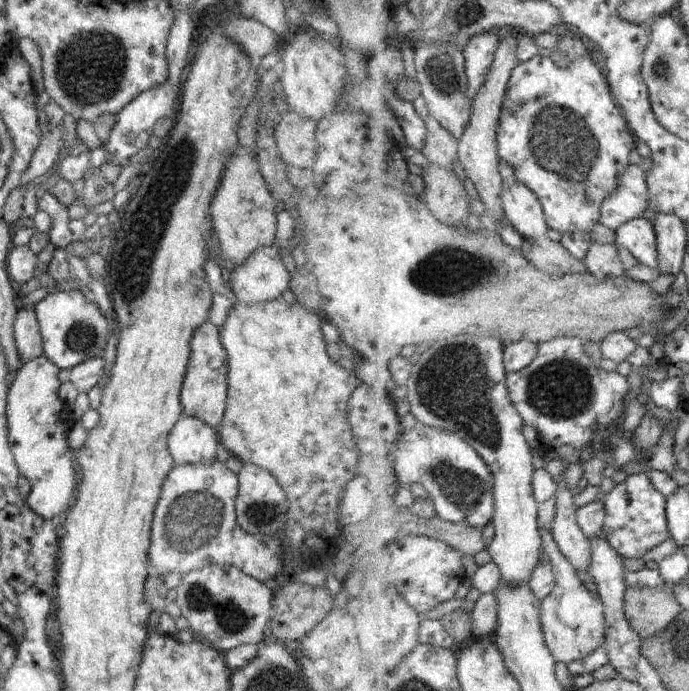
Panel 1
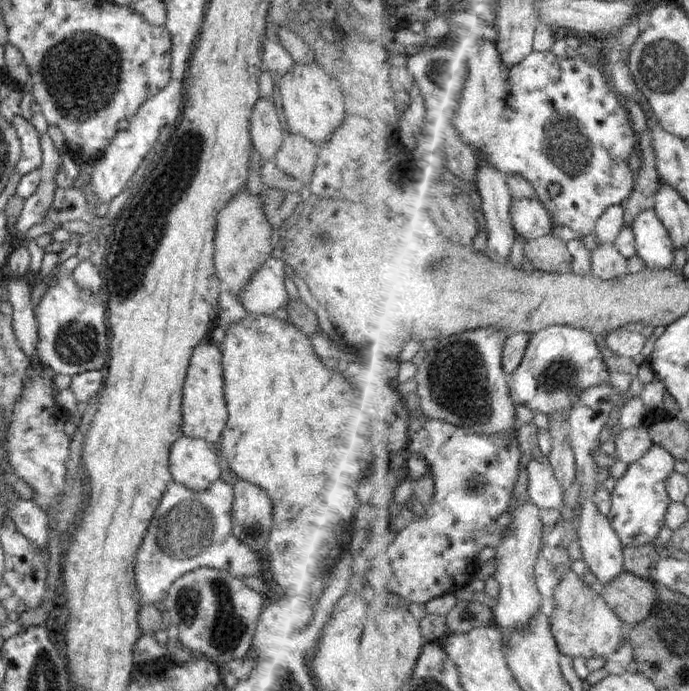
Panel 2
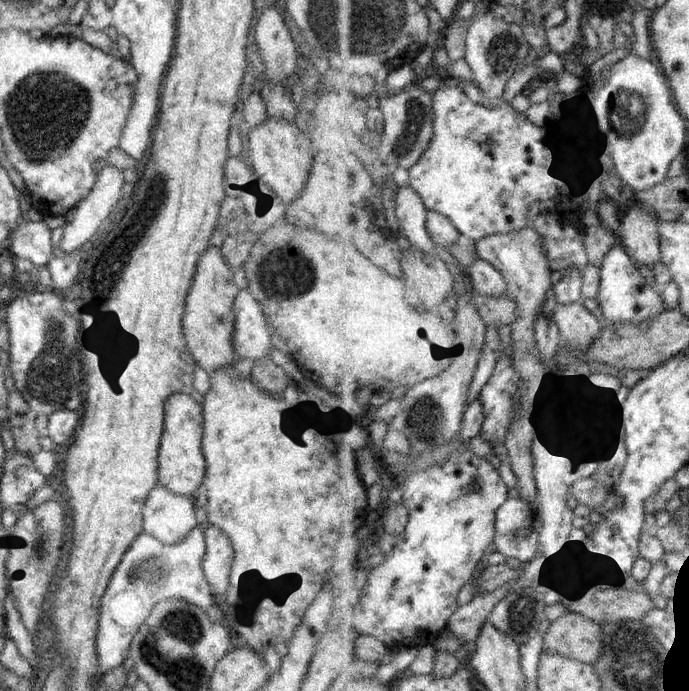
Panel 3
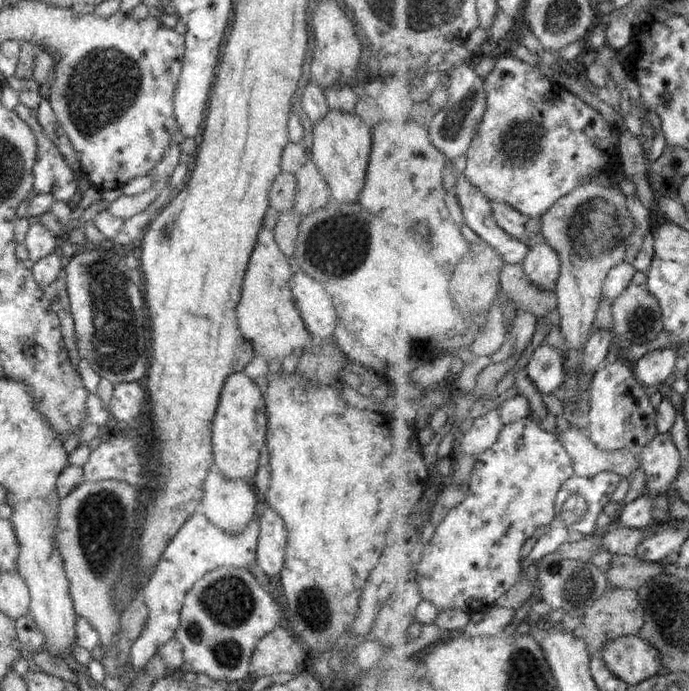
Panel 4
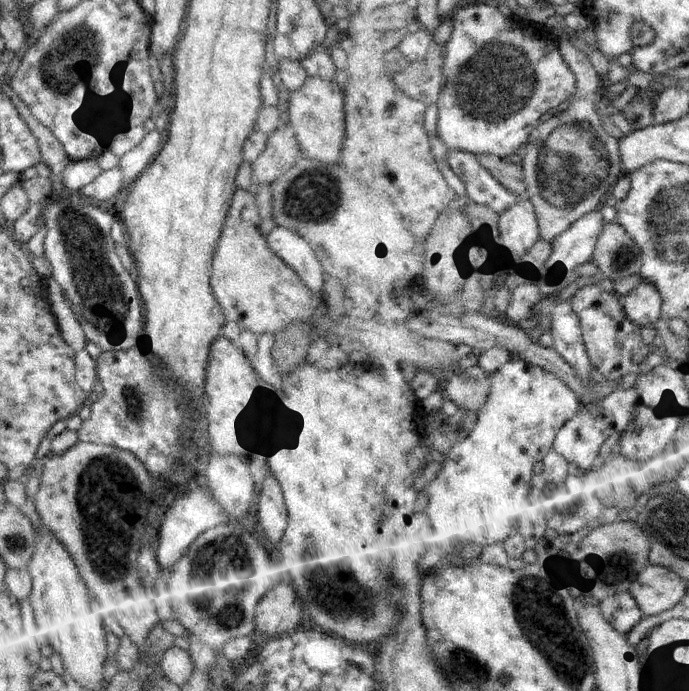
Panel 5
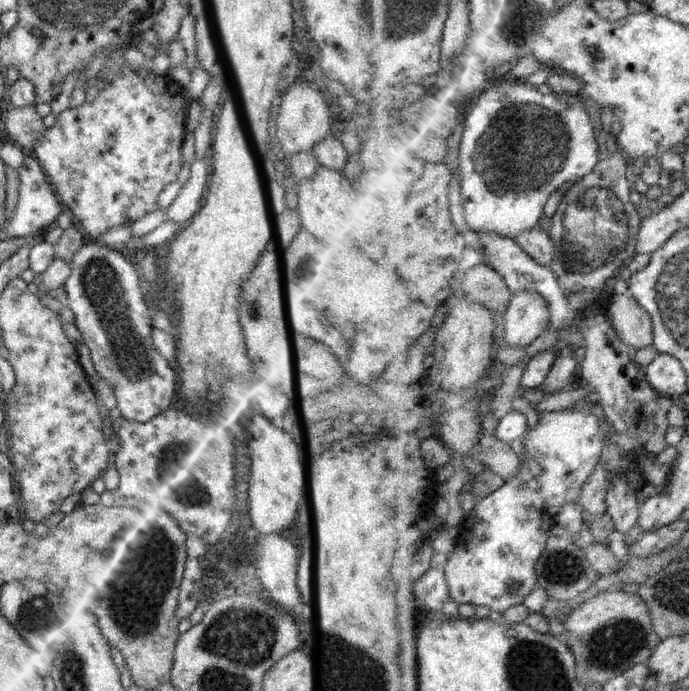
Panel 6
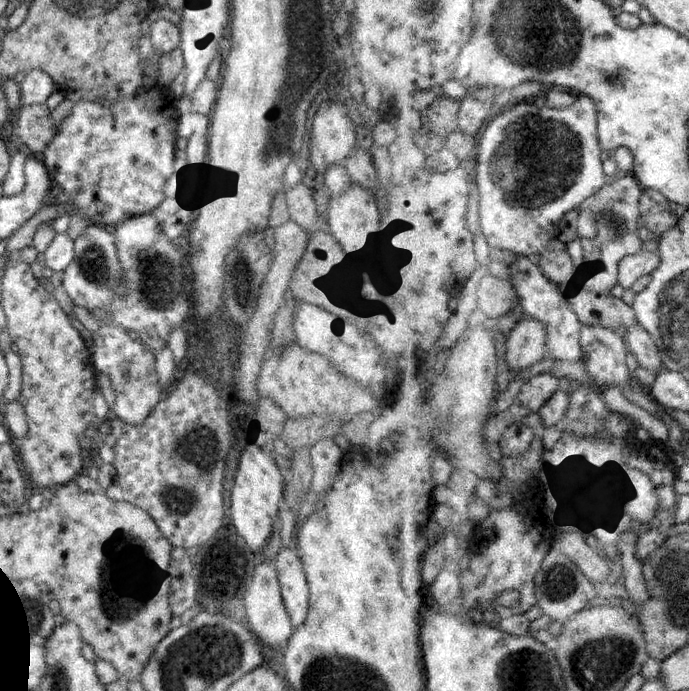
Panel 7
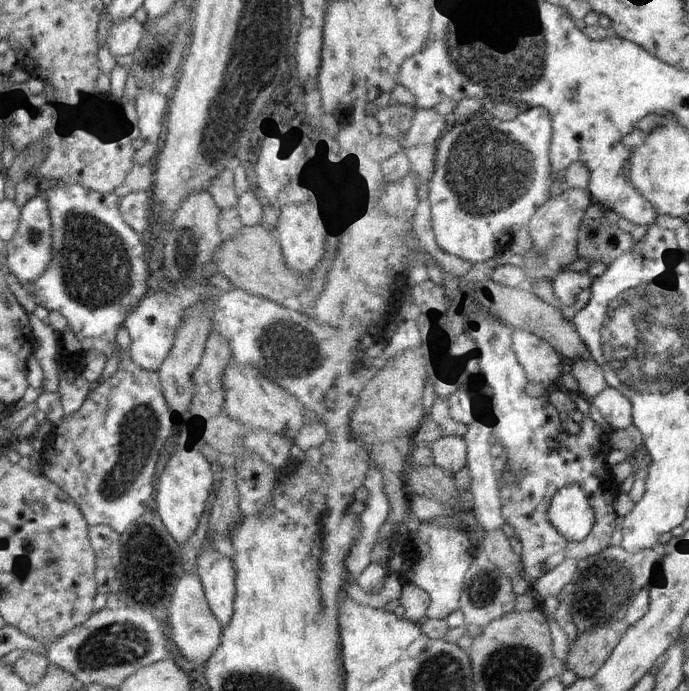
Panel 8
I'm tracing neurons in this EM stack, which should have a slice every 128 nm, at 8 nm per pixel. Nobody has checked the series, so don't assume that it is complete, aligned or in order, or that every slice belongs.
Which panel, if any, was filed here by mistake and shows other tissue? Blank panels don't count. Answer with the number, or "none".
none

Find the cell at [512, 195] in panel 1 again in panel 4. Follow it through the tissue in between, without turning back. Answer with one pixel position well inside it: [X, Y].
[544, 266]

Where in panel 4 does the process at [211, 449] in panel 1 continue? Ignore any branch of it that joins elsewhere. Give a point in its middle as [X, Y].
[229, 504]

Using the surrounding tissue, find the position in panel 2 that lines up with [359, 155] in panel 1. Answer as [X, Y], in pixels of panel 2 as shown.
[357, 161]

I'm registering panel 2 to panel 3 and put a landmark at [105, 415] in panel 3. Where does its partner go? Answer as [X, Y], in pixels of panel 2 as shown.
[136, 378]

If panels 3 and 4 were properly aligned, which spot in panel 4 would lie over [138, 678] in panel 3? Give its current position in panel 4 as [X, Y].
[190, 648]

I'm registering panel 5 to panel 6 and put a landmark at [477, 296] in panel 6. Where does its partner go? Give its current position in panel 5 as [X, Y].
[462, 230]

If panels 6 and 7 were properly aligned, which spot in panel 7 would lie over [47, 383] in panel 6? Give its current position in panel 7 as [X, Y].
[44, 374]

